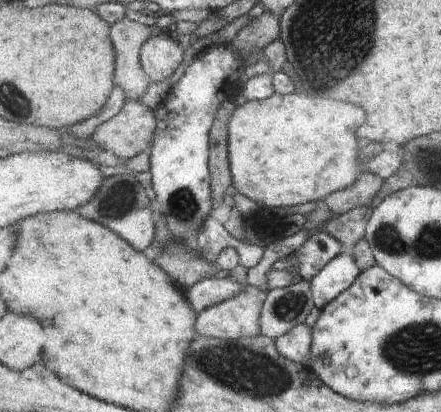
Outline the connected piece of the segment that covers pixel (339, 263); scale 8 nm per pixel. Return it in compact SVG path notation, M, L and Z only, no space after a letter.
M347 249L331 259L310 282L316 306L321 309L327 307L337 296L349 290L361 273L360 265Z

